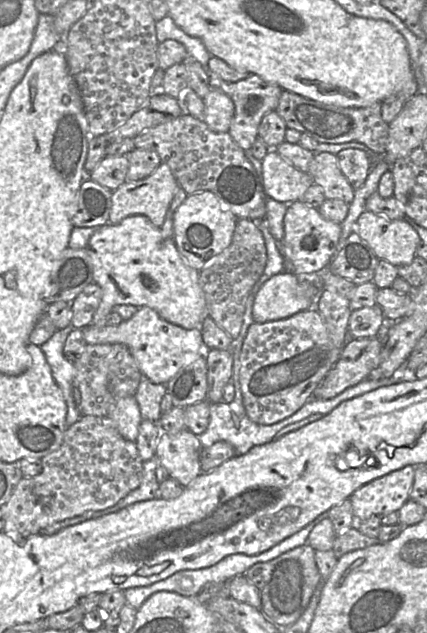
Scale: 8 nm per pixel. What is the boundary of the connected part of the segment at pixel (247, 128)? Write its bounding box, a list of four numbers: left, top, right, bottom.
[209,73,283,151]

